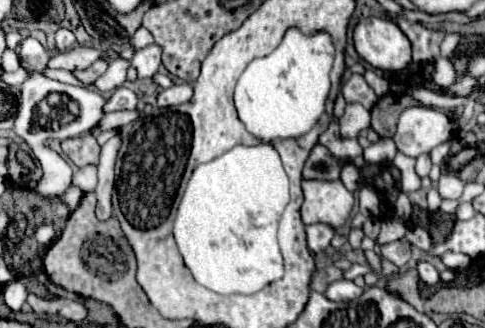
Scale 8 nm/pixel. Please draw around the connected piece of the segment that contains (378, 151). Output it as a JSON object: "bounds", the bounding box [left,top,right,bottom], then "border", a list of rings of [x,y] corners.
{"bounds":[364,139,397,164],"border":[[[379,139],[377,143],[369,145],[365,149],[364,160],[366,164],[379,164],[387,159],[387,163],[393,161],[393,155],[397,153],[397,147],[391,139]]]}

